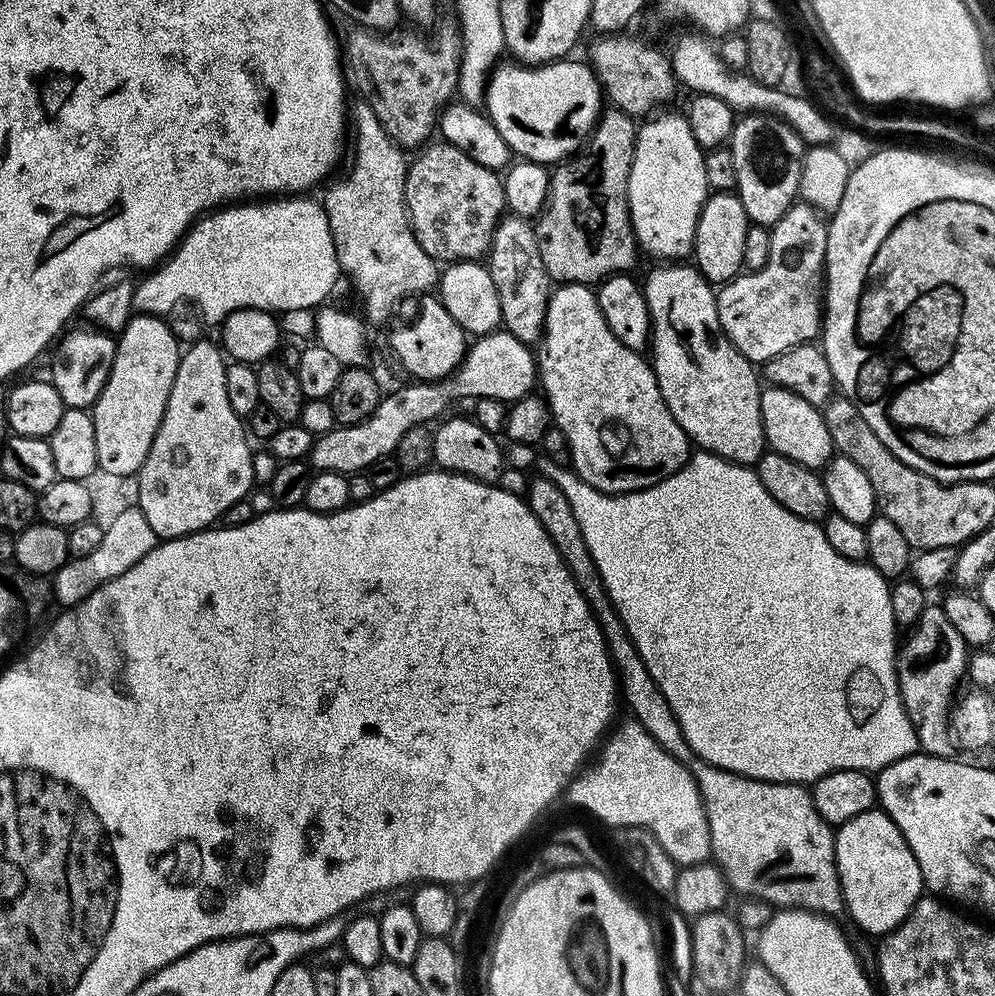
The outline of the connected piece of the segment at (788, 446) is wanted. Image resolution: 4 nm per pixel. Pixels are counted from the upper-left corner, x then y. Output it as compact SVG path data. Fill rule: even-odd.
M771 386L761 391L760 409L762 410L764 438L771 451L782 454L807 468L823 470L828 467L828 463L832 461L836 452L836 447L830 438L830 430L826 430L826 422L821 409L806 402L806 398L798 398L798 394L790 394L790 390Z

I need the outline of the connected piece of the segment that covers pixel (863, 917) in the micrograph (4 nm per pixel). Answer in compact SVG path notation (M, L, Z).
M873 810L871 812L863 812L858 814L858 818L850 818L850 822L839 825L834 832L836 838L836 869L840 875L840 889L844 895L844 906L847 915L852 915L852 920L864 932L873 932L876 938L879 938L889 932L893 932L902 921L910 914L910 910L916 905L916 901L920 899L925 891L924 879L920 873L918 862L914 858L914 854L910 850L910 846L906 842L906 838L898 830L898 826L892 819L887 816L882 810Z

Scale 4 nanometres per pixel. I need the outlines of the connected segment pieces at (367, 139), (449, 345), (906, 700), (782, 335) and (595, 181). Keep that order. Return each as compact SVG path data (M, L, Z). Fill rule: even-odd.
M366 102L359 103L353 108L351 105L350 108L350 128L351 131L352 128L356 131L352 136L352 165L341 180L333 179L327 185L328 193L322 197L322 205L326 218L329 219L330 234L333 235L340 271L345 277L352 279L352 284L364 303L364 312L368 315L367 323L384 324L392 312L392 307L403 296L408 296L411 292L424 294L437 287L438 264L430 259L426 250L422 250L422 246L418 246L418 238L414 238L412 224L408 221L404 187L409 161L404 160L405 149L389 138L372 107Z
M435 295L423 297L416 317L409 324L396 328L392 332L392 352L400 359L400 364L409 372L409 377L420 382L445 380L452 375L464 360L464 354L470 343L462 326L450 318L450 310Z
M940 606L924 607L911 632L912 637L898 648L896 679L900 682L900 697L916 731L920 748L929 756L952 756L954 733L950 727L950 713L954 708L956 687L968 671L970 645L964 641L962 634L958 634Z
M797 202L790 210L786 210L786 214L782 214L777 224L771 225L770 231L770 258L766 258L766 266L756 272L745 271L735 276L728 283L719 285L716 292L721 332L756 366L763 366L770 358L774 358L774 354L790 350L790 346L815 341L822 332L822 305L826 300L828 224L825 217L811 205Z
M609 107L596 121L579 155L551 169L548 199L534 220L538 254L549 281L596 286L617 272L633 271L638 245L628 213L628 183L637 131L633 117ZM607 220L612 220L612 228L604 228Z

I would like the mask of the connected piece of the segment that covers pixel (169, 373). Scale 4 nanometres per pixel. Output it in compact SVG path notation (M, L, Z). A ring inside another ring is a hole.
M136 314L118 333L110 378L90 409L98 445L97 468L113 474L139 473L146 454L150 454L154 434L158 434L162 414L166 414L166 402L174 386L174 374L178 374L181 355L182 344L167 319Z

